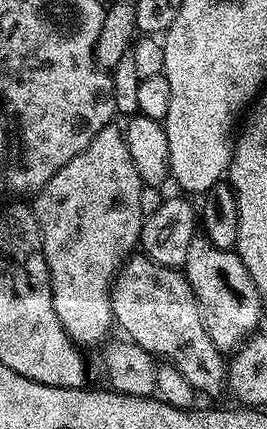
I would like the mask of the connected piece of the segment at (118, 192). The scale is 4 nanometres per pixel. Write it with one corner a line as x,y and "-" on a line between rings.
113,122
98,130
90,146
86,146
82,154
70,158
34,200
40,237
44,239
44,257
53,273
108,276
106,280
56,278
52,281
54,314
58,314
58,322
62,322
66,334
78,346
103,345
109,339
108,331
114,328
114,321
112,280
108,278
115,277
137,251
146,219
140,205
140,175
134,170
124,128
118,124

